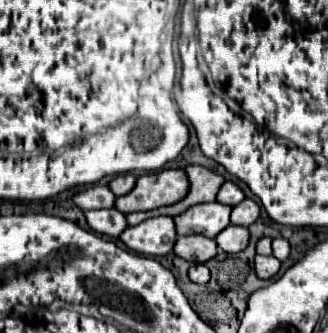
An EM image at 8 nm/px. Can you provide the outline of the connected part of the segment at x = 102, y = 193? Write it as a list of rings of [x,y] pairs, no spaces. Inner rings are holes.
[[[92,186],[74,196],[74,202],[82,210],[100,210],[100,208],[114,208],[116,194],[108,186]]]

